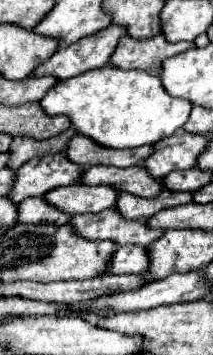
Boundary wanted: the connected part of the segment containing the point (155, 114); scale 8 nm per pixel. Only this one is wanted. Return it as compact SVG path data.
M105 65L101 69L55 83L39 105L45 115L69 117L75 133L111 149L141 147L173 135L185 125L193 107L185 99L167 95L159 77L153 77L145 71L123 71L113 65Z

